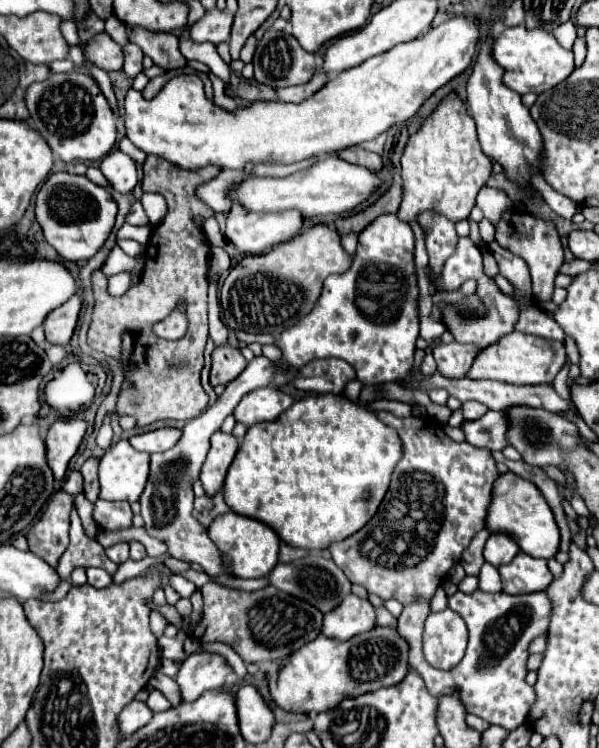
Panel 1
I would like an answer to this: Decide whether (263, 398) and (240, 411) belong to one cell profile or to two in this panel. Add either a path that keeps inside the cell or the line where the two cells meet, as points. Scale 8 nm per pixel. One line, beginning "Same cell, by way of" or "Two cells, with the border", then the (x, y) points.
Same cell, by way of (252, 400)

